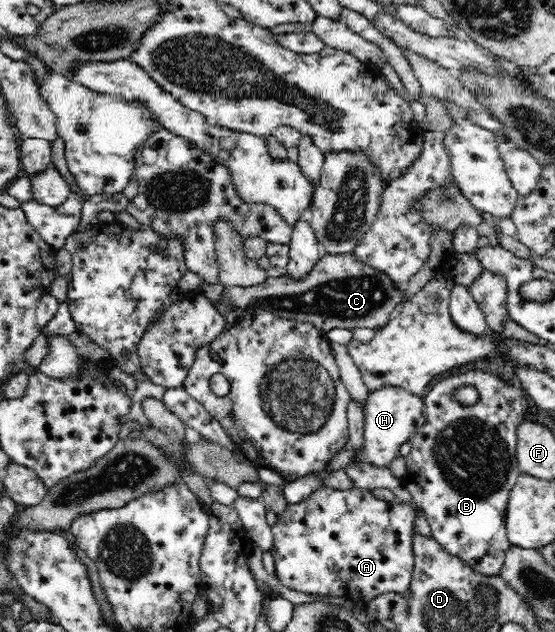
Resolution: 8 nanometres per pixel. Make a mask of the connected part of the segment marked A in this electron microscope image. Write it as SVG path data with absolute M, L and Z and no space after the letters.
M324 487L315 490L315 492L313 492L311 496L305 498L305 500L301 500L295 504L289 503L289 506L285 508L285 512L277 514L277 520L278 521L271 526L274 540L273 546L269 551L275 559L275 575L286 588L303 592L304 594L313 594L314 596L325 597L329 594L332 596L341 596L355 603L362 602L364 604L371 599L375 599L387 593L396 593L397 595L403 595L403 597L410 596L409 586L411 586L413 570L415 568L413 538L417 533L417 526L415 525L417 509L415 509L411 503L399 502L398 500L385 501L377 499L370 490L363 490L357 487L348 490Z

